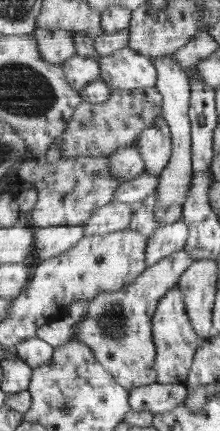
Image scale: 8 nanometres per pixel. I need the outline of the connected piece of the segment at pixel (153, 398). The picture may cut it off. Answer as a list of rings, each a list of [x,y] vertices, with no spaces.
[[[162,384],[137,387],[130,390],[130,404],[135,411],[150,411],[153,414],[177,409],[185,401],[190,388],[187,384]]]

